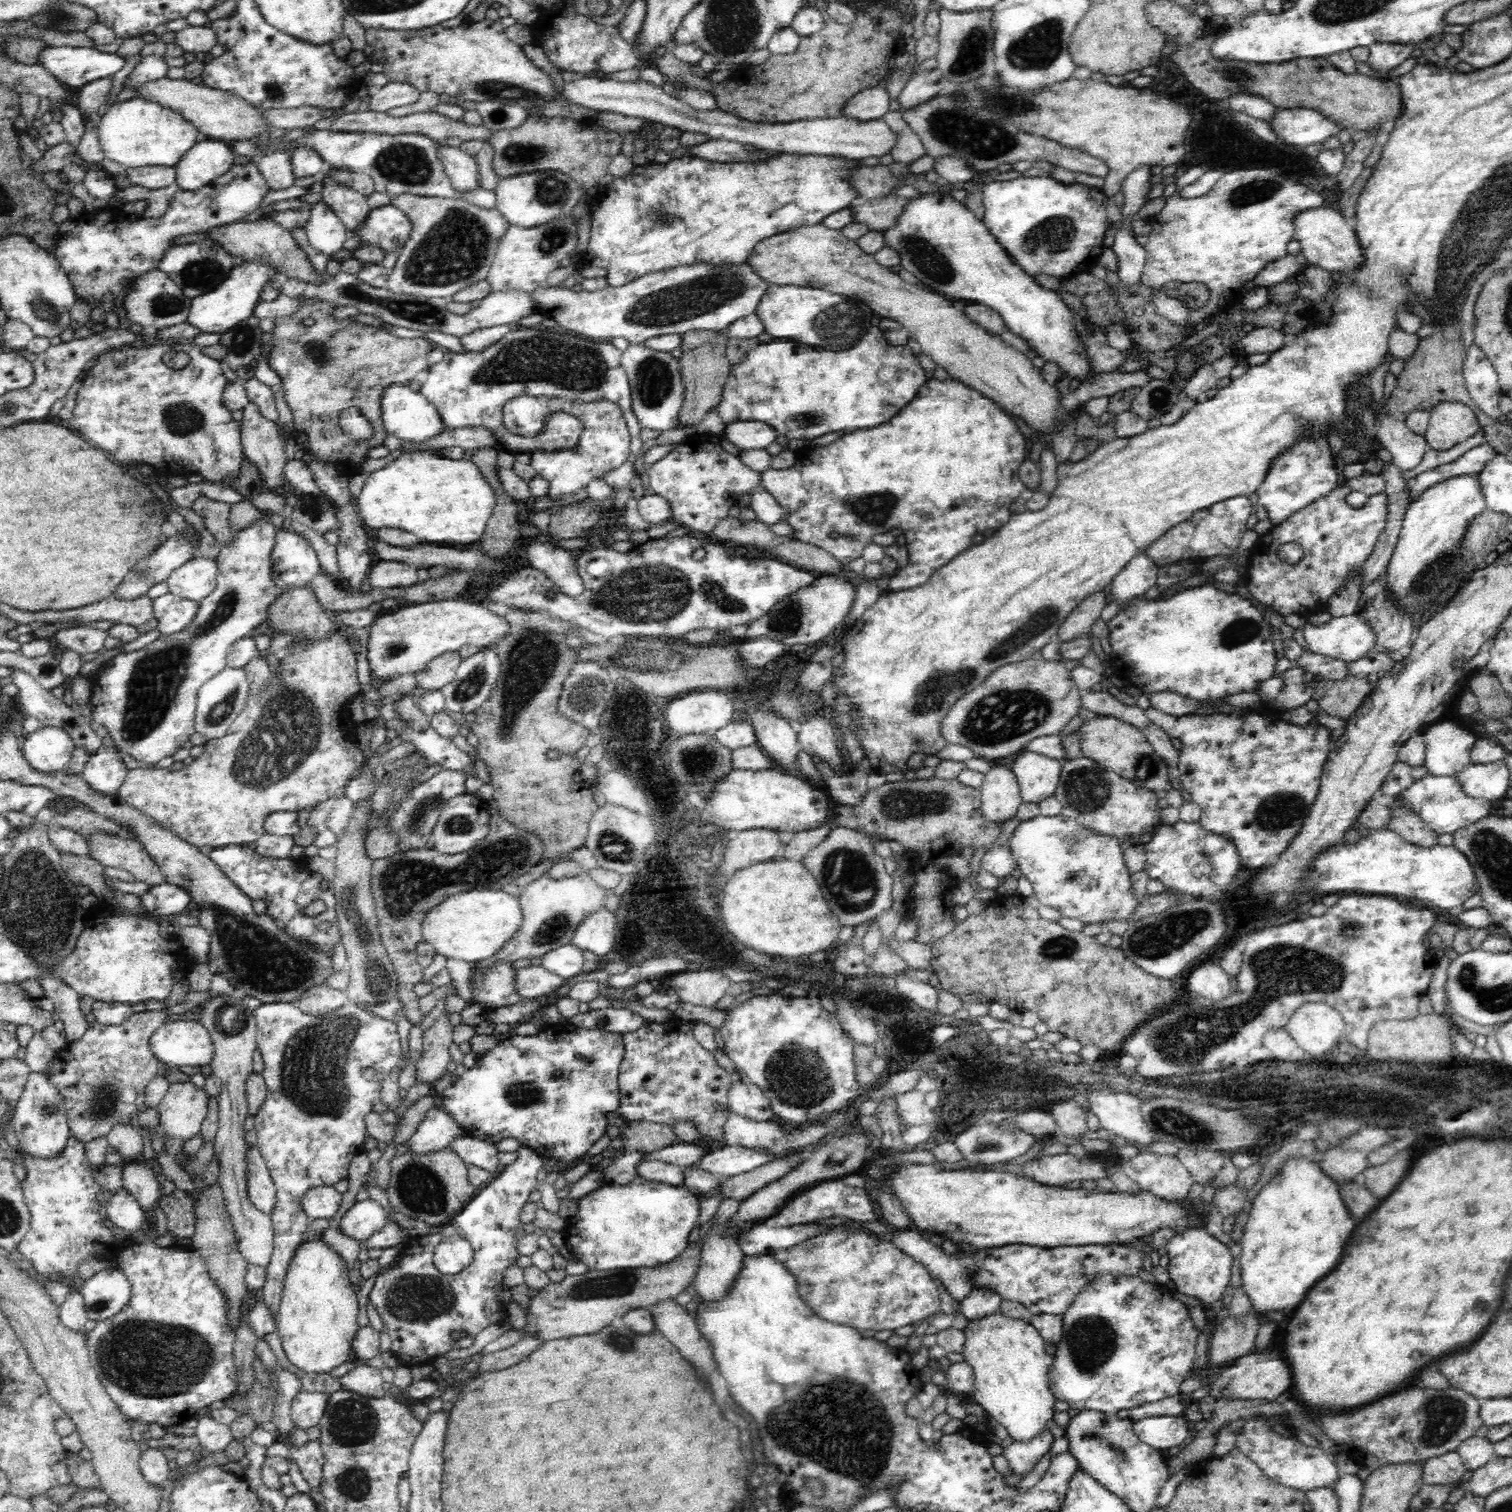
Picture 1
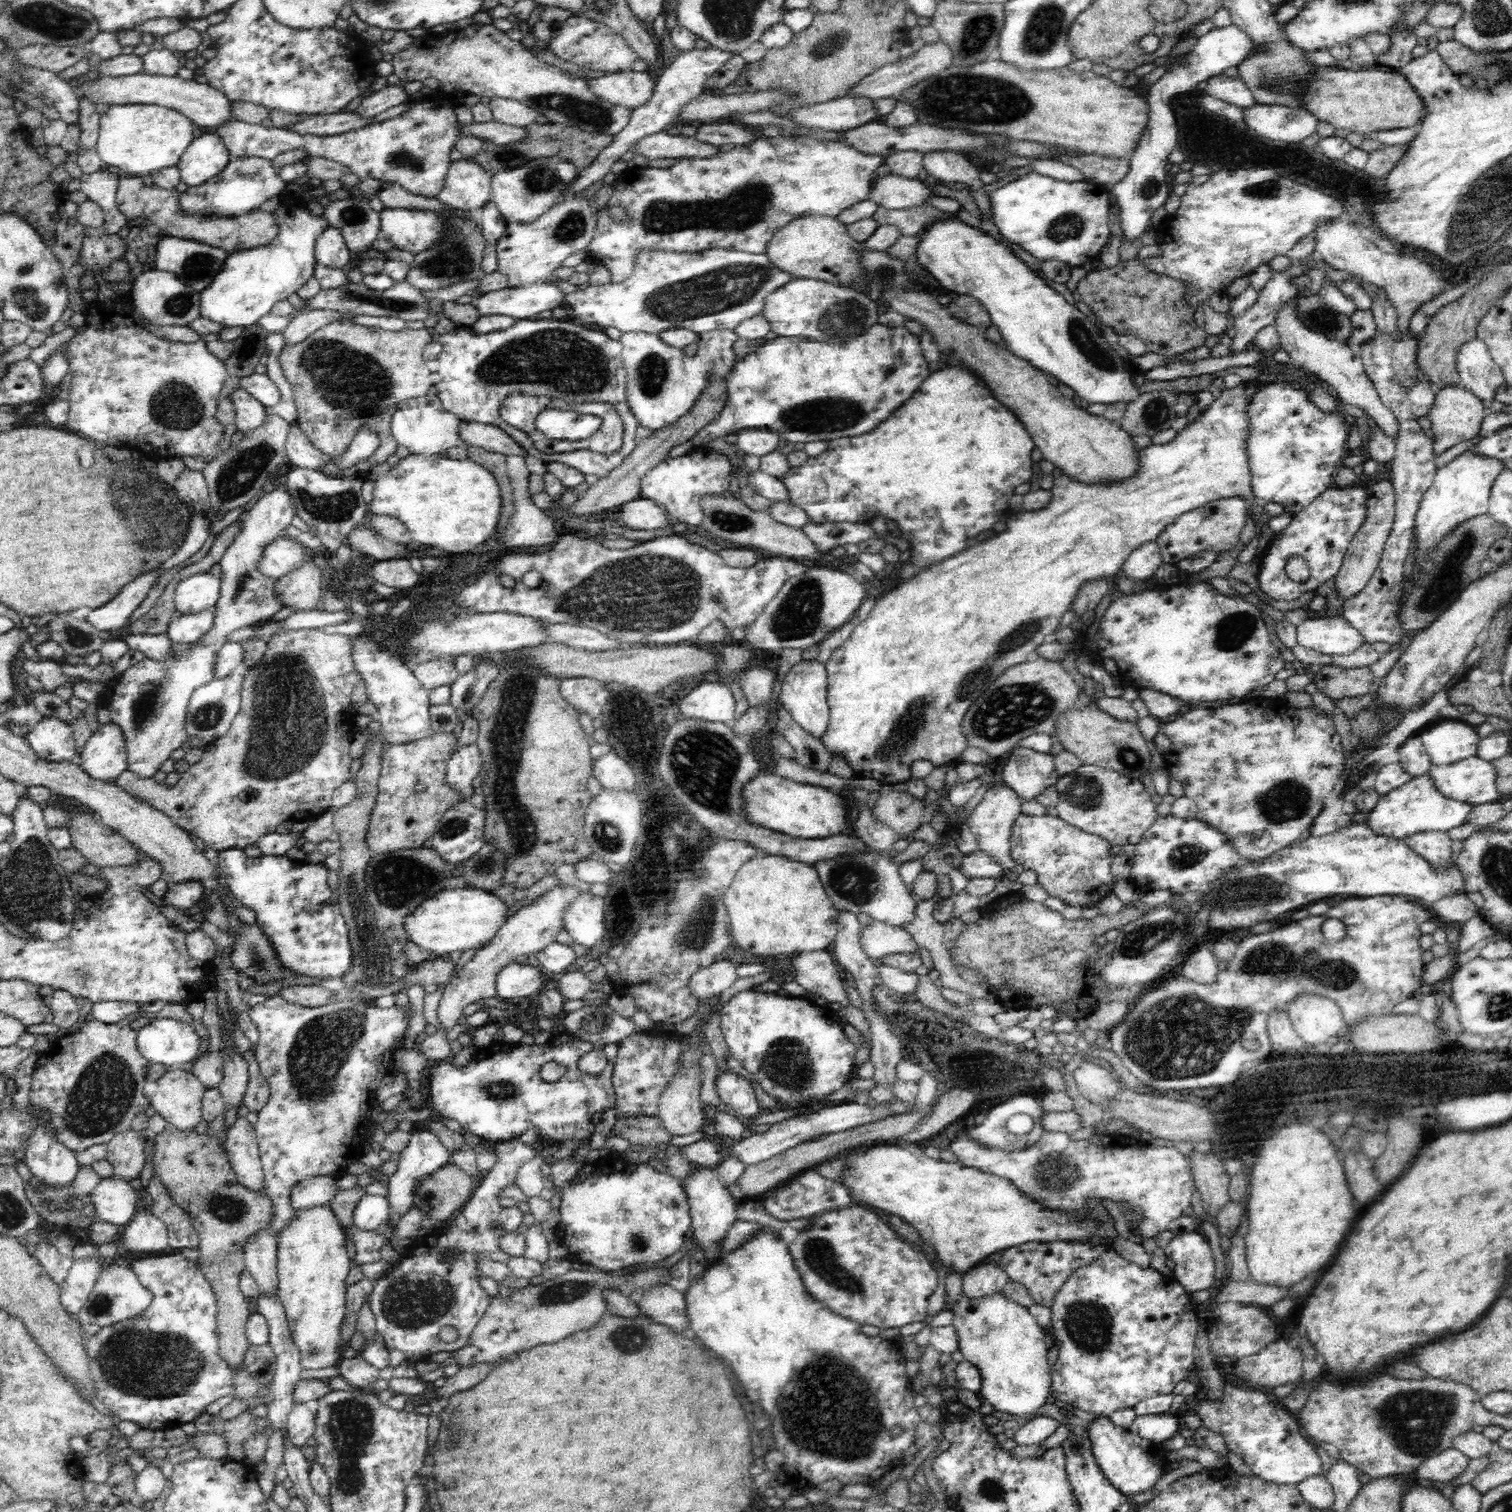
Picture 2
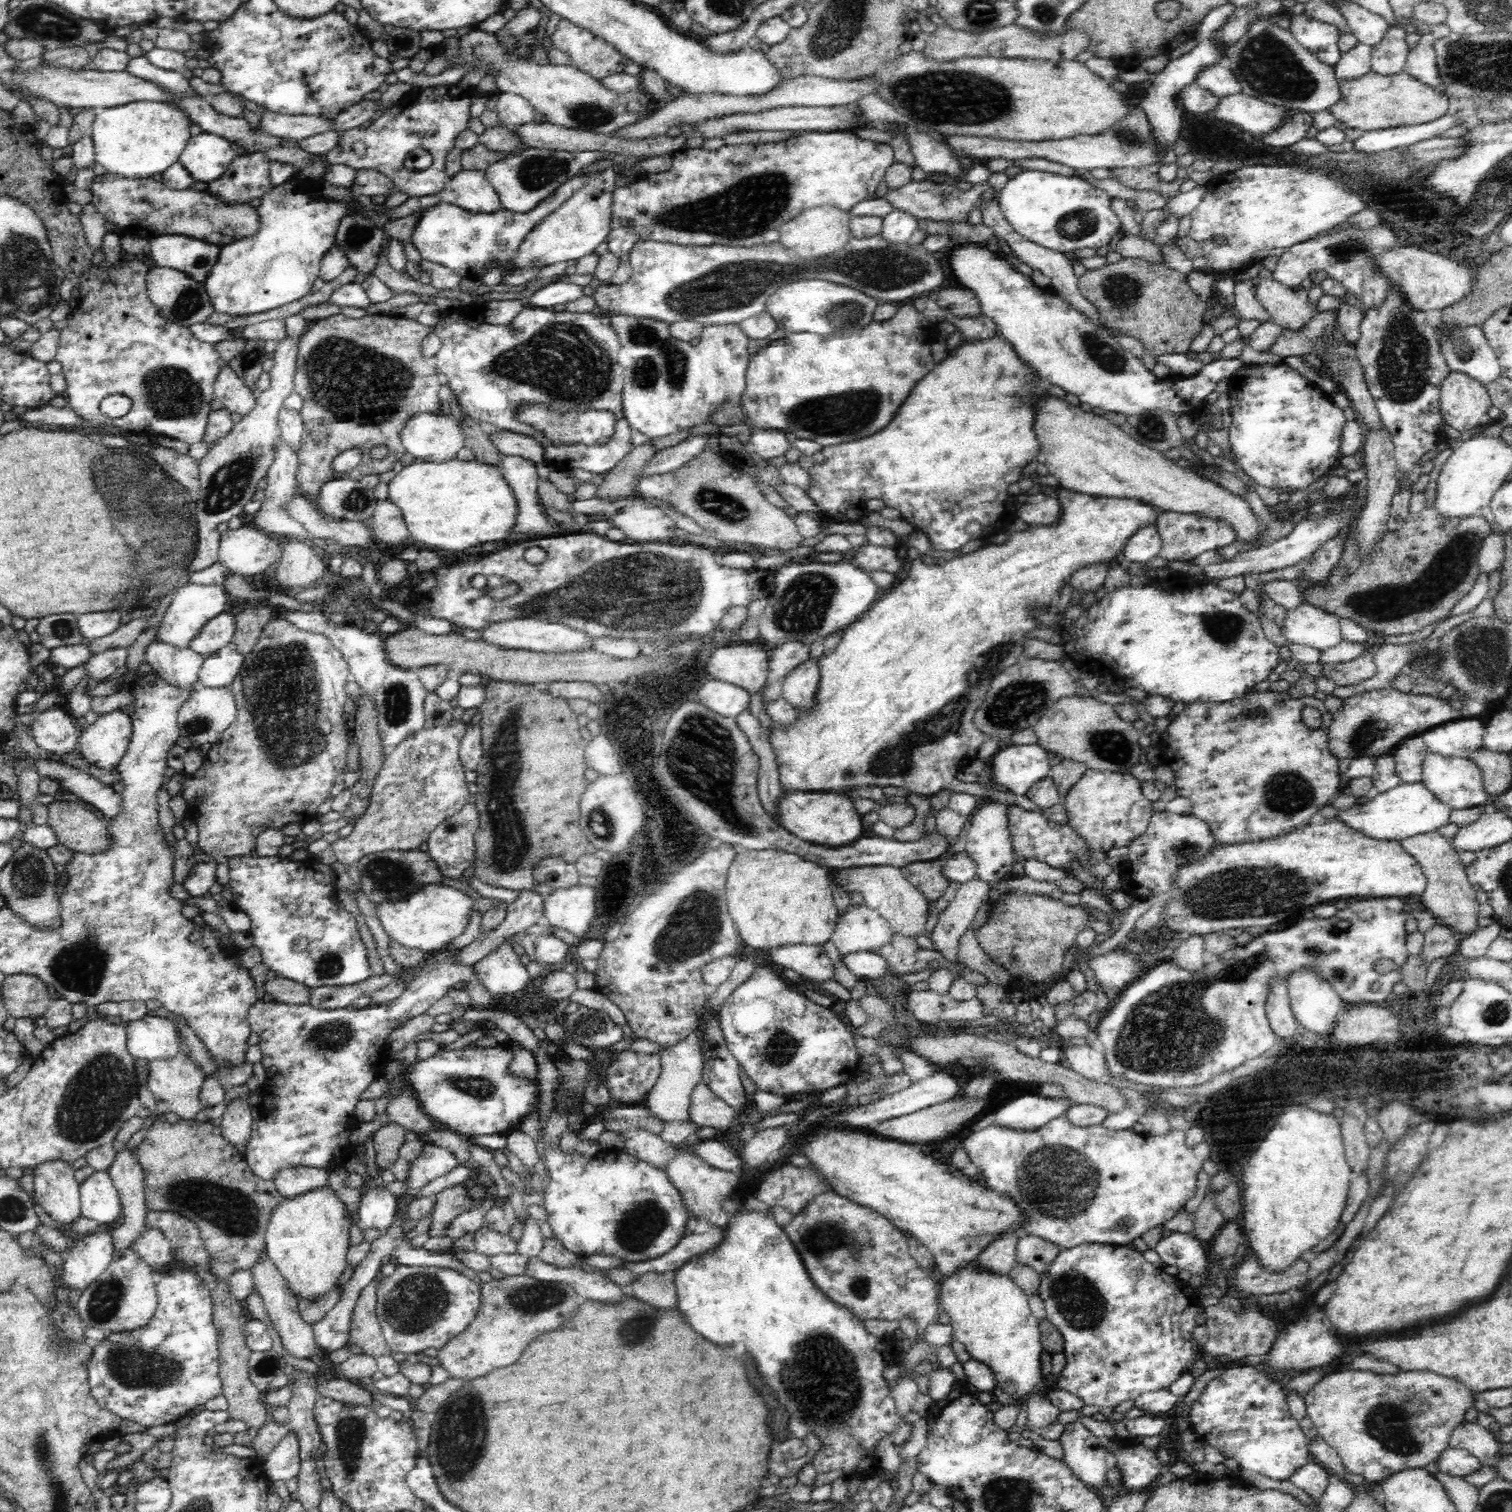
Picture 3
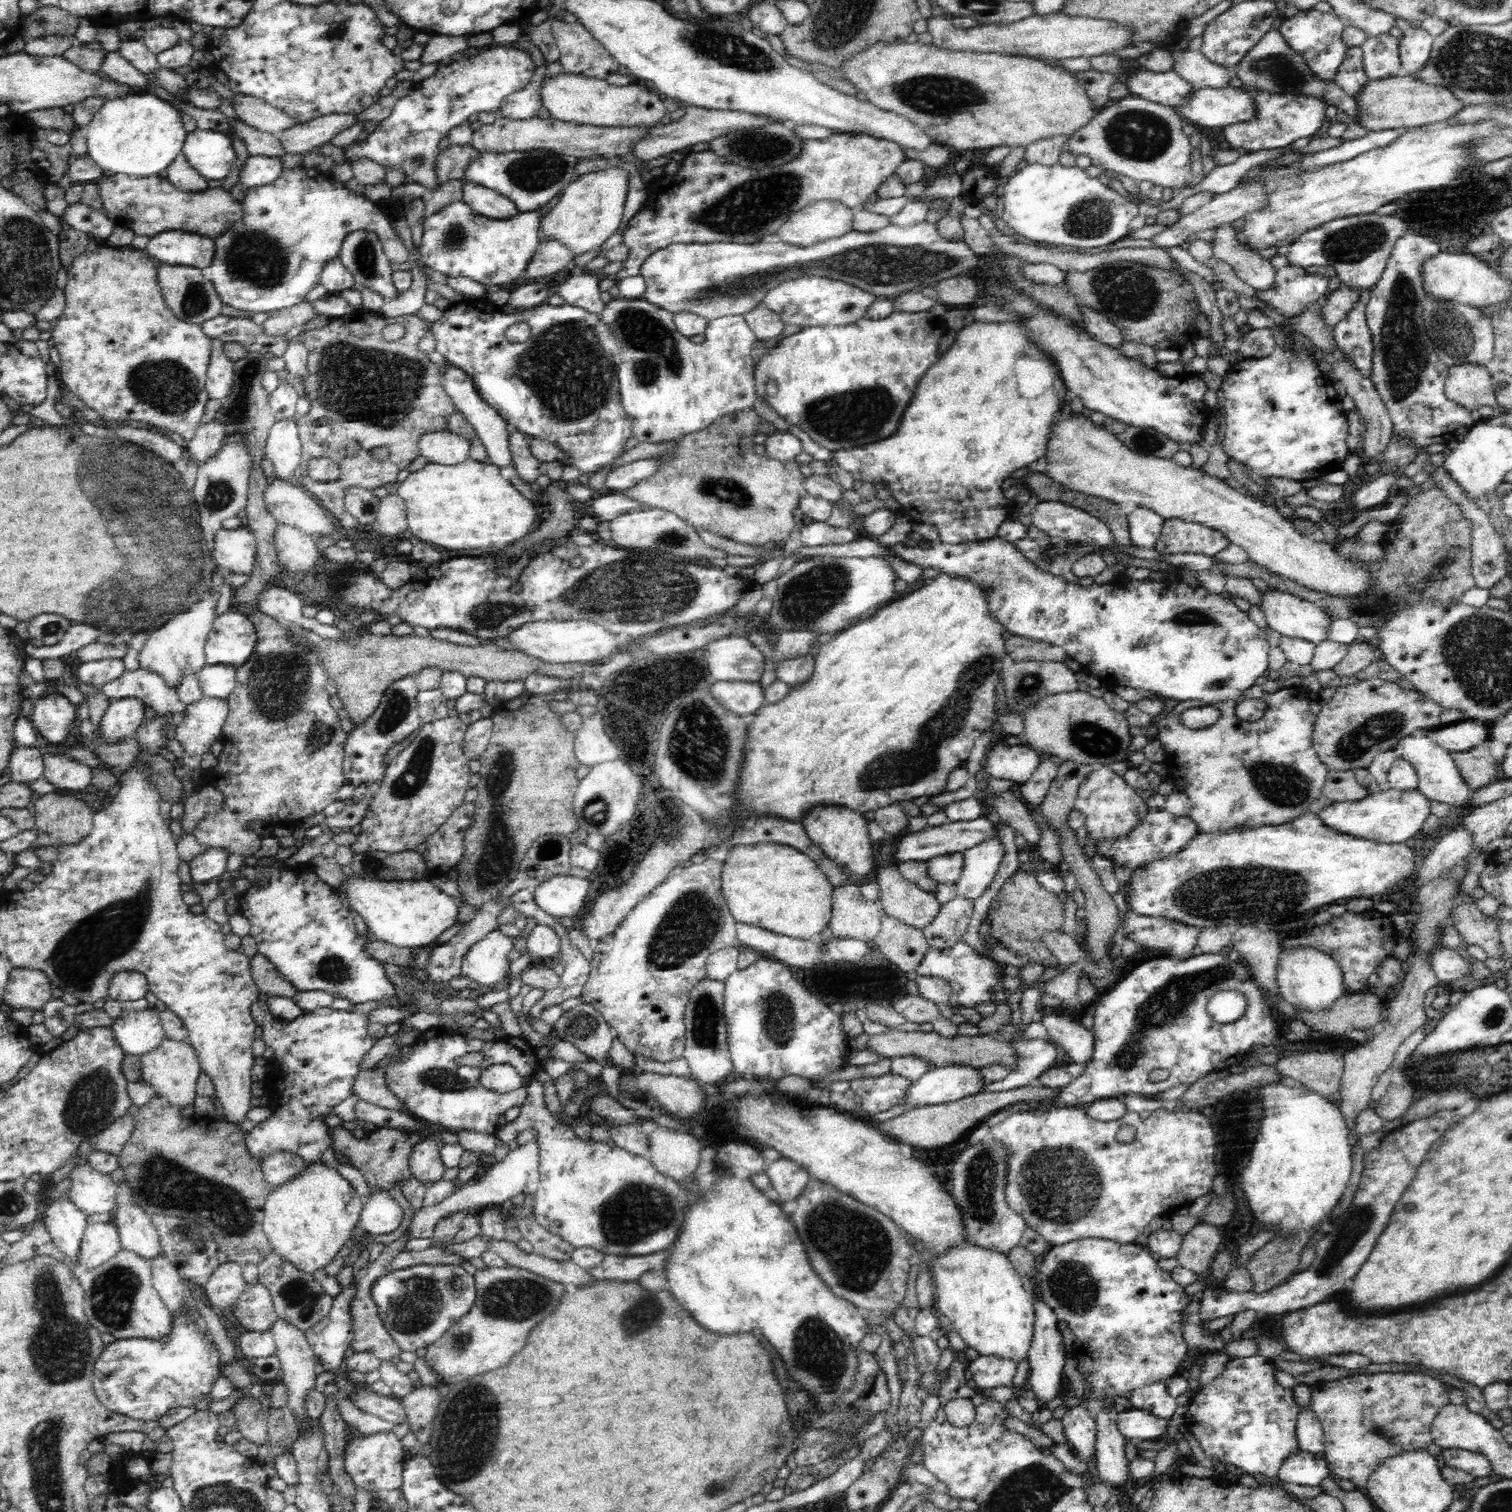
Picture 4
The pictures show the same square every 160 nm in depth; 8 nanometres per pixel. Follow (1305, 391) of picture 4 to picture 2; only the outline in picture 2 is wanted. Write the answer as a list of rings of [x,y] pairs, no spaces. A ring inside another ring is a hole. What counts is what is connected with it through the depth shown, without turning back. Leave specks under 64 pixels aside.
[[[1281,381],[1274,383],[1274,386],[1266,386],[1265,384],[1262,384],[1262,386],[1258,386],[1258,390],[1254,390],[1254,394],[1250,396],[1250,402],[1248,402],[1248,417],[1250,417],[1250,423],[1252,423],[1252,426],[1250,426],[1250,430],[1248,430],[1244,448],[1246,448],[1246,458],[1250,461],[1252,492],[1254,496],[1257,496],[1257,498],[1260,498],[1260,500],[1263,500],[1265,503],[1278,502],[1278,504],[1282,504],[1285,508],[1285,512],[1293,516],[1303,508],[1306,508],[1316,496],[1322,494],[1322,491],[1333,486],[1333,476],[1337,471],[1336,464],[1347,455],[1345,447],[1347,446],[1346,440],[1349,435],[1349,429],[1344,426],[1344,421],[1338,411],[1335,410],[1330,414],[1322,411],[1317,405],[1312,403],[1308,396],[1306,396],[1301,390],[1294,388],[1294,386],[1290,386],[1289,384],[1284,384]]]

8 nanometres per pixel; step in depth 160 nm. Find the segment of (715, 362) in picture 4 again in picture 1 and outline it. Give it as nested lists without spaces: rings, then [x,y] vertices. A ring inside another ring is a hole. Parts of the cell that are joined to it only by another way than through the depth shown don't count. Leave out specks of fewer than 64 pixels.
[[[643,343],[630,344],[621,356],[621,367],[629,378],[631,388],[631,408],[642,428],[650,430],[676,429],[680,410],[685,397],[684,378],[681,377],[679,359],[670,352],[650,350]]]

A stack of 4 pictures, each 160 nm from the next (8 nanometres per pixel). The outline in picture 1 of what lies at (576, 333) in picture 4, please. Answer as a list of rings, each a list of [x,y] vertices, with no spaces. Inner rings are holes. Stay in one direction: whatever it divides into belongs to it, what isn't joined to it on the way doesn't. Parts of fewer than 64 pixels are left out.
[[[524,328],[524,330],[512,330],[508,332],[504,338],[500,338],[498,342],[494,342],[492,346],[484,348],[482,351],[464,350],[462,353],[454,353],[447,351],[444,358],[440,362],[436,362],[427,369],[428,377],[426,382],[422,384],[419,392],[425,395],[427,399],[435,407],[437,407],[438,414],[441,415],[442,422],[444,422],[446,429],[456,428],[485,428],[489,430],[494,438],[499,442],[502,449],[510,452],[530,453],[538,449],[538,451],[557,451],[558,449],[575,449],[577,447],[580,434],[554,434],[554,450],[539,450],[540,440],[538,437],[530,438],[514,434],[506,428],[503,421],[504,404],[510,398],[518,398],[522,395],[537,395],[554,398],[570,399],[575,402],[596,402],[601,400],[609,400],[615,402],[625,416],[630,440],[630,454],[623,462],[610,470],[604,472],[602,478],[612,486],[613,490],[622,490],[624,486],[628,486],[633,496],[640,500],[644,496],[644,486],[640,479],[640,473],[635,475],[634,460],[640,456],[640,448],[642,448],[643,440],[640,440],[640,426],[637,416],[631,408],[631,388],[629,385],[629,378],[625,370],[621,367],[621,356],[623,352],[612,345],[611,341],[592,342],[592,339],[584,338],[582,336],[570,334],[556,334],[556,332],[546,332],[546,330],[538,330],[538,328]]]

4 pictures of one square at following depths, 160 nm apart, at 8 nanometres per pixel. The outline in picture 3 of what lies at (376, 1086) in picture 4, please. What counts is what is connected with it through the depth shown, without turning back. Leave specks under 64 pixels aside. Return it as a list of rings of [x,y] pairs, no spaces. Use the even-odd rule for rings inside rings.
[[[410,1090],[404,1091],[399,1097],[392,1099],[386,1107],[390,1123],[403,1126],[410,1136],[422,1136],[434,1128],[439,1128],[434,1119],[430,1118],[418,1104],[418,1099]]]

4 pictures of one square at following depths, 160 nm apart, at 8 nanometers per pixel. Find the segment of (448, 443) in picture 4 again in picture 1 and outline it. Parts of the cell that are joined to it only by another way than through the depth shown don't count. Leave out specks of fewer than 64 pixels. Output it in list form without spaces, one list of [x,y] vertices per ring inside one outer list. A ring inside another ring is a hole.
[[[392,385],[390,388],[384,389],[381,396],[381,411],[383,426],[387,434],[402,440],[414,441],[415,443],[428,441],[446,429],[441,415],[438,414],[437,407],[425,395],[414,392],[407,386]]]

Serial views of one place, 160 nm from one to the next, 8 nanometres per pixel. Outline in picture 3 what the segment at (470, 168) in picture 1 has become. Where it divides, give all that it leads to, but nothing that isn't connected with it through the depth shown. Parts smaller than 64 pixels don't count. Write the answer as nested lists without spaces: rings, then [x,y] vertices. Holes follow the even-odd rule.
[[[461,169],[454,178],[447,180],[444,190],[438,194],[428,195],[425,198],[408,197],[404,204],[390,209],[387,212],[388,216],[385,217],[402,218],[442,202],[454,204],[475,213],[490,214],[502,209],[498,194],[482,171]]]

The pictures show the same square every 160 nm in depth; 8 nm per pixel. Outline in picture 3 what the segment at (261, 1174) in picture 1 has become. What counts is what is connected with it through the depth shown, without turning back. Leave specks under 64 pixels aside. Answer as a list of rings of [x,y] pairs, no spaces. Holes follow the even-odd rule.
[[[236,1096],[236,1100],[232,1100],[226,1106],[223,1113],[221,1130],[226,1142],[234,1147],[238,1147],[238,1151],[246,1151],[247,1140],[251,1136],[251,1126],[254,1118],[250,1116],[250,1104],[244,1097]]]

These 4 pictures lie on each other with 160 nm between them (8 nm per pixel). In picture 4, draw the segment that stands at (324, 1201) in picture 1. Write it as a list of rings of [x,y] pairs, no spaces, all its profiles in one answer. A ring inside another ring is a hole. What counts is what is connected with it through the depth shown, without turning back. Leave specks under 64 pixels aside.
[[[278,1152],[264,1158],[261,1163],[264,1178],[272,1186],[280,1186],[296,1174],[306,1170],[306,1161],[294,1153]]]

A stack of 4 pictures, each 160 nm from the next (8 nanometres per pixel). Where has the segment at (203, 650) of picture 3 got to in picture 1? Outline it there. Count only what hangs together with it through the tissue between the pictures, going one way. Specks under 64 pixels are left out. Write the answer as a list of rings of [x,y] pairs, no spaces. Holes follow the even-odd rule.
[[[170,592],[164,594],[164,596],[160,596],[160,598],[156,598],[153,605],[153,616],[158,621],[157,628],[164,635],[180,632],[180,630],[191,624],[191,620],[197,615],[198,605],[198,603],[192,600],[185,600]]]

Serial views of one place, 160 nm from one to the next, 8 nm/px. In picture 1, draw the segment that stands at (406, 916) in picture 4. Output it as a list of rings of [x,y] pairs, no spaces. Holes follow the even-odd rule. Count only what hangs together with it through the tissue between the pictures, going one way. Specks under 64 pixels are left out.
[[[469,890],[462,891],[460,894],[450,895],[450,898],[443,899],[434,906],[422,920],[422,938],[430,942],[436,954],[442,954],[454,960],[463,960],[464,962],[478,962],[494,956],[498,950],[510,940],[511,935],[522,926],[522,907],[518,897],[514,897],[505,891],[500,890]]]

